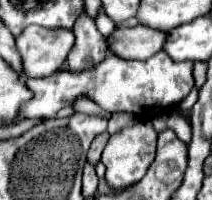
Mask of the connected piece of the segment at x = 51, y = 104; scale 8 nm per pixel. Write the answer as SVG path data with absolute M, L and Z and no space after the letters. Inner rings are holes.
M163 51L155 53L145 61L125 61L115 55L107 55L101 63L85 71L61 69L47 77L27 79L27 87L33 91L31 103L21 107L21 119L31 117L55 117L55 113L67 105L73 105L77 97L87 97L101 105L109 113L125 111L137 115L137 119L153 119L161 111L181 103L195 85L193 63L173 63Z

